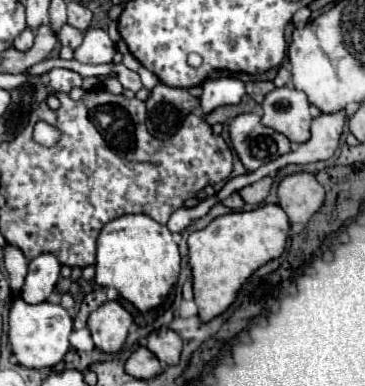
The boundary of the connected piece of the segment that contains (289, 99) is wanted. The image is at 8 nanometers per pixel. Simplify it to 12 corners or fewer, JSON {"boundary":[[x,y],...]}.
{"boundary":[[284,86],[264,96],[262,124],[310,140],[310,104]]}

